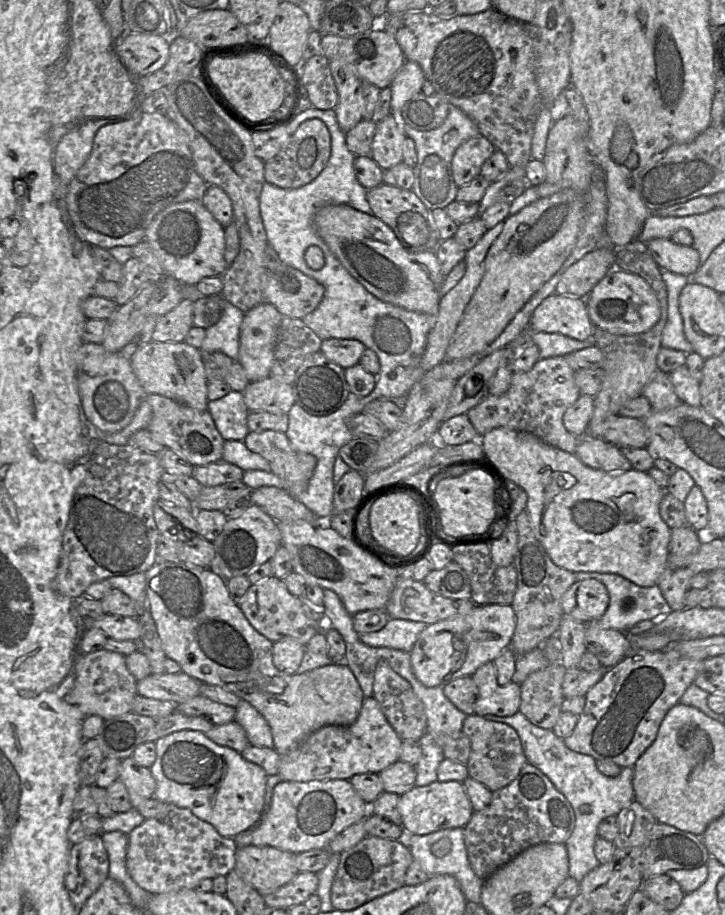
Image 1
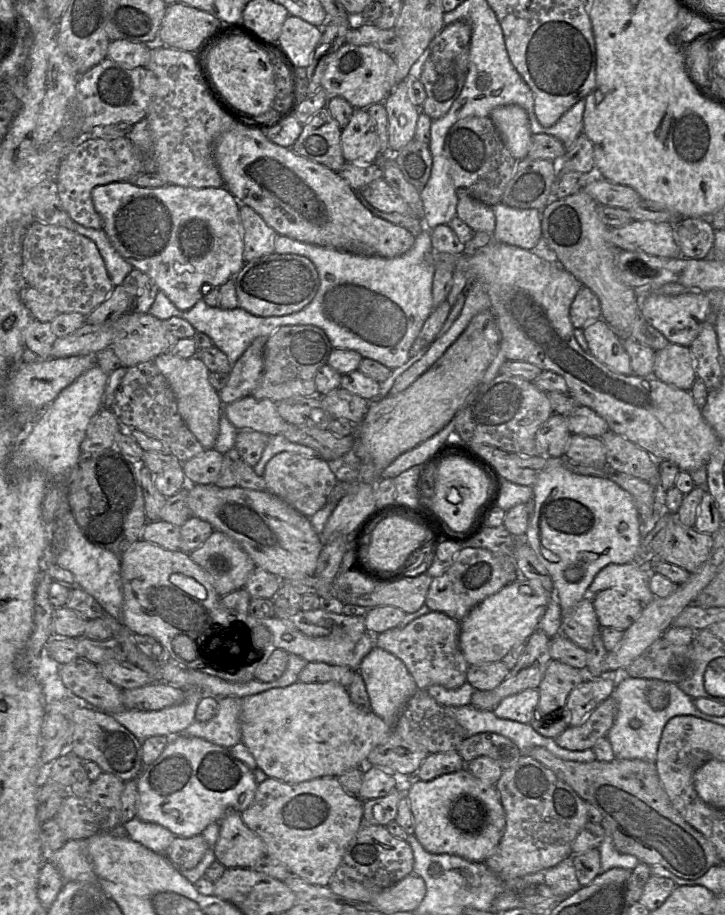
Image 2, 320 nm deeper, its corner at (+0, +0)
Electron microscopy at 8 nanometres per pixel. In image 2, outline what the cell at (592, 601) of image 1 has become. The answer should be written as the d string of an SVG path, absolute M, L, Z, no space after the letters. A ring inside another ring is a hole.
M605 589L591 596L601 628L613 627L625 631L640 616L643 605L616 589Z

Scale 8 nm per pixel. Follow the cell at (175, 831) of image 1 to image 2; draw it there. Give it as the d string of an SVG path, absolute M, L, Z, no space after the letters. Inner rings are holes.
M201 834L190 838L176 836L164 855L179 870L189 870L199 864L209 848Z

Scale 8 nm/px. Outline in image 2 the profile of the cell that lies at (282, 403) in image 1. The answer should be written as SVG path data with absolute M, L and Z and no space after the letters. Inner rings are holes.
M251 394L222 407L222 412L237 430L251 429L268 435L280 434L285 420L279 414L276 403L268 398L255 398Z

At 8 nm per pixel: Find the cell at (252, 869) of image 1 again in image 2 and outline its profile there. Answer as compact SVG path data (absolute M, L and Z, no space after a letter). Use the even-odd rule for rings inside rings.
M230 811L219 824L219 837L213 850L216 860L225 868L251 868L266 855L264 842L246 826L241 813Z

